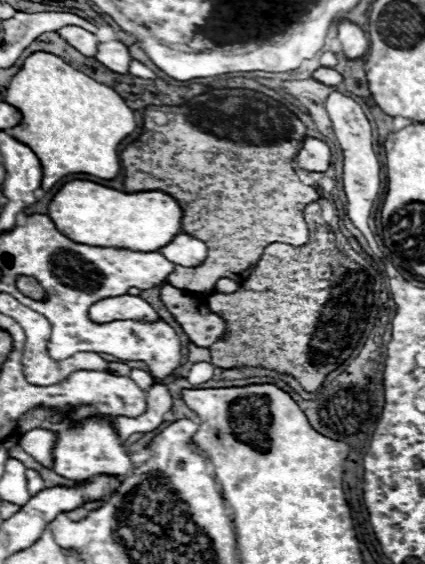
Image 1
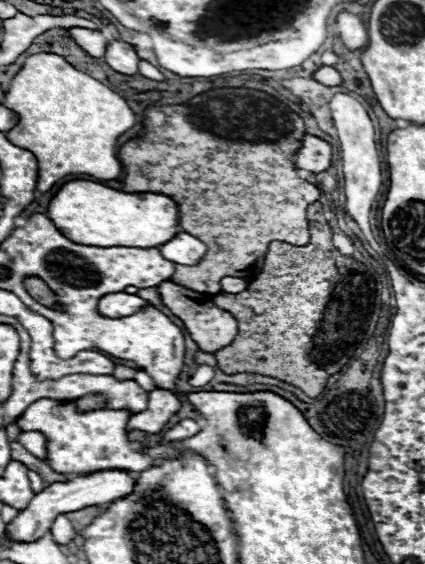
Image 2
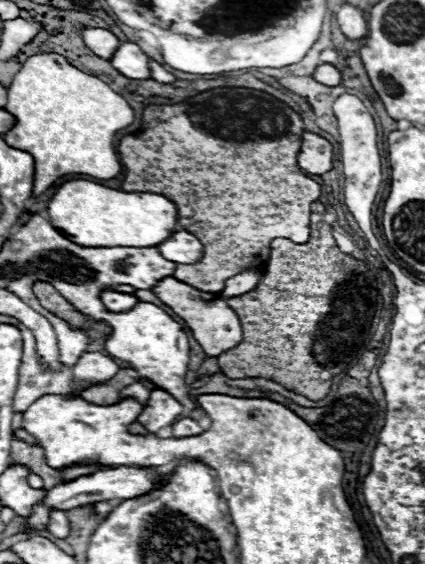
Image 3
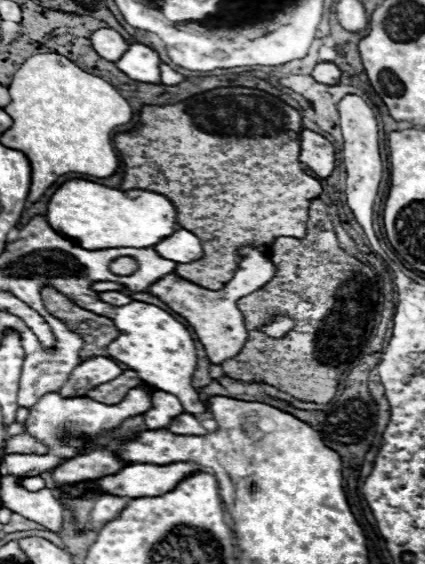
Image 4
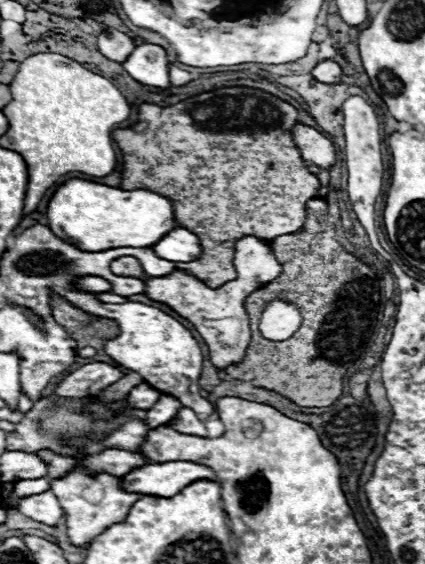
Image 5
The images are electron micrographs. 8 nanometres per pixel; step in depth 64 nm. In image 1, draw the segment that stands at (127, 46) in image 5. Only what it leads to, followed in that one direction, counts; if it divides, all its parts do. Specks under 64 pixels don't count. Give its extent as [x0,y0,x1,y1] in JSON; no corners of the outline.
[58,26,100,56]

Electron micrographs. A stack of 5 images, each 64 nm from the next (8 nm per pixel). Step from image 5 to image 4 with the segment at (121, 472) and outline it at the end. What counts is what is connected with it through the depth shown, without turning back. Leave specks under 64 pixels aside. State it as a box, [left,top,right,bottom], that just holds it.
[52,448,128,484]

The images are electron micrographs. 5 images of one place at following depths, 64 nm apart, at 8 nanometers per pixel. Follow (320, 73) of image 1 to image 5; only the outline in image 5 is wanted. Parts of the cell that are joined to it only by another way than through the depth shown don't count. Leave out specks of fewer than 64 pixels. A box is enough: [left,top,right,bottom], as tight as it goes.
[312,60,342,84]

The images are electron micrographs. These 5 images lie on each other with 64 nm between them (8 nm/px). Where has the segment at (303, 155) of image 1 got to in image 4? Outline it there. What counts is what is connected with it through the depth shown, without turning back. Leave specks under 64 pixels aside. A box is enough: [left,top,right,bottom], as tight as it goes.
[300,128,334,178]

